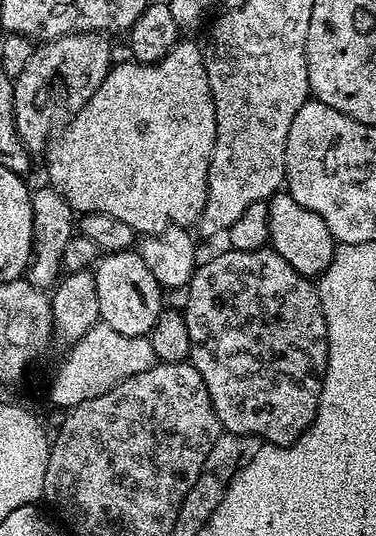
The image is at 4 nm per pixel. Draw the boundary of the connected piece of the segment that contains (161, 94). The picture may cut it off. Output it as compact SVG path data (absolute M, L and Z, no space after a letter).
M179 39L172 47L172 51L168 51L168 55L164 55L164 59L160 59L156 65L144 65L140 61L126 59L123 65L115 64L111 68L110 72L106 74L104 83L100 83L96 95L92 95L92 99L87 105L79 113L74 114L65 128L47 144L44 158L46 157L46 173L50 176L48 185L69 203L75 214L103 213L112 215L112 219L121 219L123 223L128 223L128 227L132 227L135 234L138 235L159 233L169 225L194 227L197 226L200 215L204 211L204 203L208 195L208 167L215 143L216 107L212 103L212 91L208 87L208 71L206 70L203 46L197 45L194 41Z

